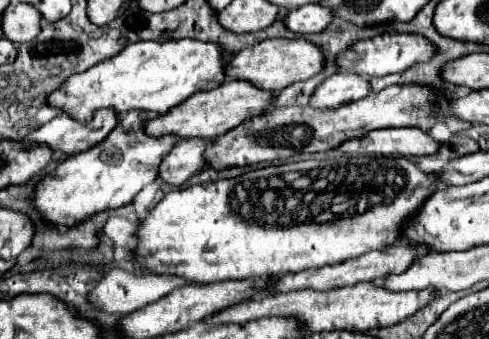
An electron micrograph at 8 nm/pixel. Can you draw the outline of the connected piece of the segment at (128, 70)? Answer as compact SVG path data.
M193 39L163 43L139 41L87 71L67 77L53 93L49 93L47 105L81 123L91 121L97 109L113 109L115 113L137 109L142 112L143 119L148 119L152 115L165 115L173 105L179 105L197 91L221 85L225 81L225 77L221 77L221 65L221 51L213 43Z

